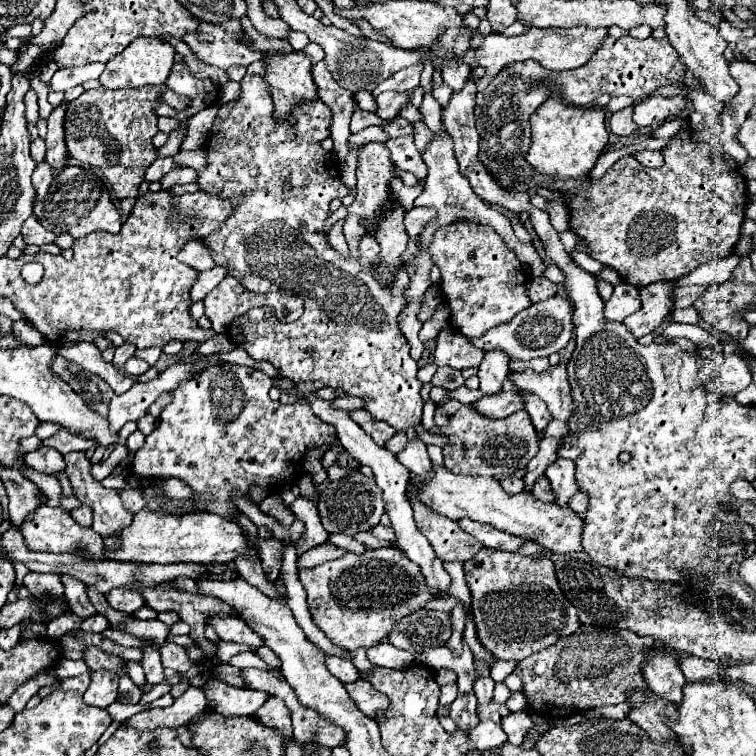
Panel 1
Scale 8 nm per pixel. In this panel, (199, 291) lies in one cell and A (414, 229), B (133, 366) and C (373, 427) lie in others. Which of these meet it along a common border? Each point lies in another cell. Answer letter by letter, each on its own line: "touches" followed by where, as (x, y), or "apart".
A: apart
B: apart
C: apart

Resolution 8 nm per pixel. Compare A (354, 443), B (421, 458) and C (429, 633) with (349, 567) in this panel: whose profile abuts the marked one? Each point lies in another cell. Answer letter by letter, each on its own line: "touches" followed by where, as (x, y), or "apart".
A: touches (416, 564)
B: apart
C: touches (402, 619)

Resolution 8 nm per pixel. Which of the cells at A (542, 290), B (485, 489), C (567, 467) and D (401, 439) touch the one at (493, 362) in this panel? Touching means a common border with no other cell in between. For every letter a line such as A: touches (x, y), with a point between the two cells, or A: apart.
A: apart
B: apart
C: apart
D: apart

